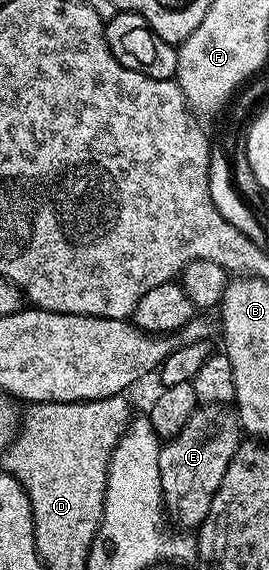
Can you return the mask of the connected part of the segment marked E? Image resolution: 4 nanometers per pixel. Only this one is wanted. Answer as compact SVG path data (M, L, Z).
M199 404L189 422L172 440L159 449L161 490L166 515L175 516L180 529L195 530L202 524L209 506L213 506L213 494L229 470L229 462L241 443L239 418L230 407L221 404Z

